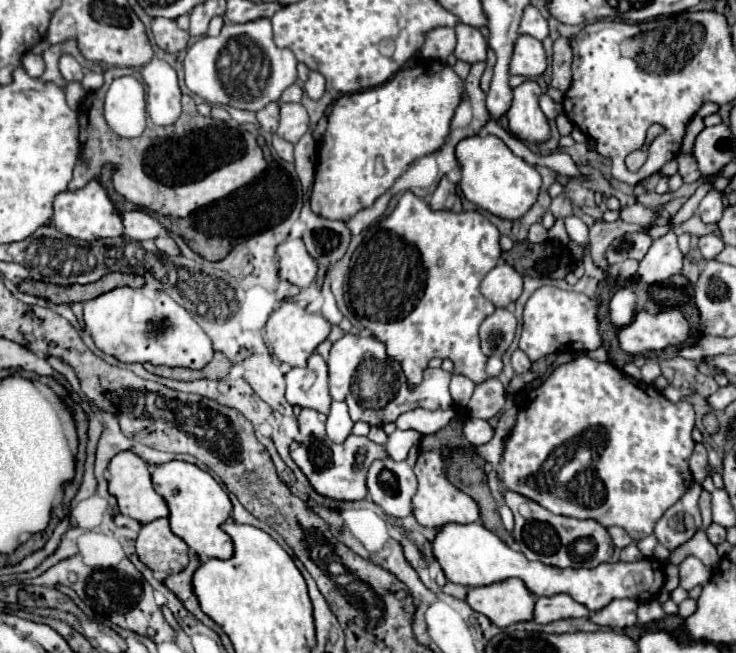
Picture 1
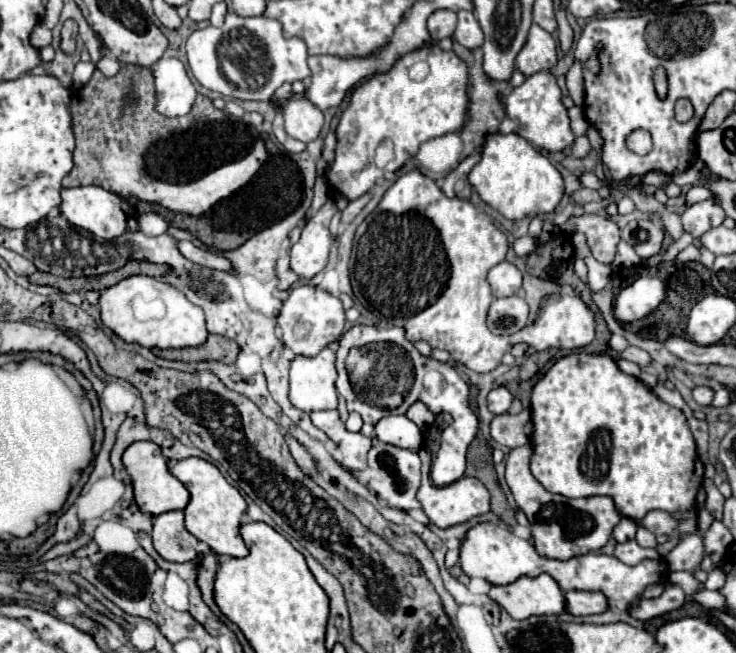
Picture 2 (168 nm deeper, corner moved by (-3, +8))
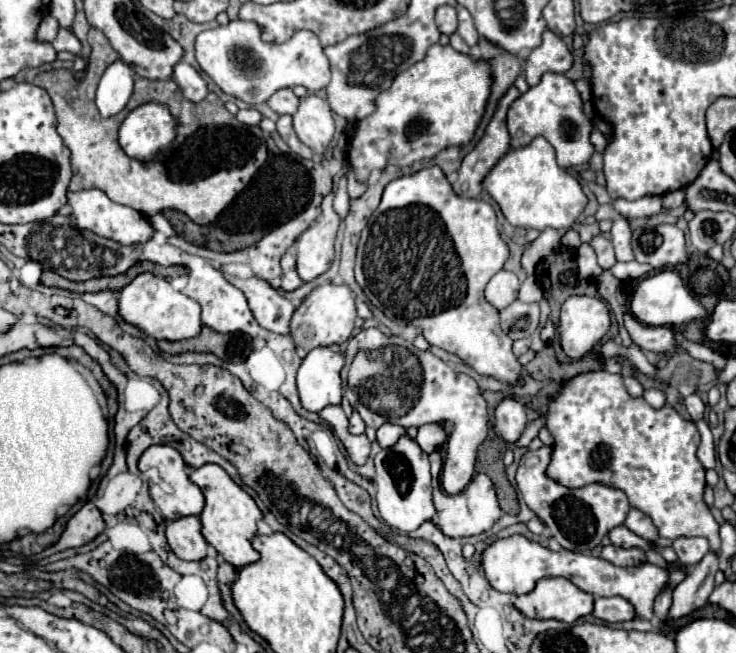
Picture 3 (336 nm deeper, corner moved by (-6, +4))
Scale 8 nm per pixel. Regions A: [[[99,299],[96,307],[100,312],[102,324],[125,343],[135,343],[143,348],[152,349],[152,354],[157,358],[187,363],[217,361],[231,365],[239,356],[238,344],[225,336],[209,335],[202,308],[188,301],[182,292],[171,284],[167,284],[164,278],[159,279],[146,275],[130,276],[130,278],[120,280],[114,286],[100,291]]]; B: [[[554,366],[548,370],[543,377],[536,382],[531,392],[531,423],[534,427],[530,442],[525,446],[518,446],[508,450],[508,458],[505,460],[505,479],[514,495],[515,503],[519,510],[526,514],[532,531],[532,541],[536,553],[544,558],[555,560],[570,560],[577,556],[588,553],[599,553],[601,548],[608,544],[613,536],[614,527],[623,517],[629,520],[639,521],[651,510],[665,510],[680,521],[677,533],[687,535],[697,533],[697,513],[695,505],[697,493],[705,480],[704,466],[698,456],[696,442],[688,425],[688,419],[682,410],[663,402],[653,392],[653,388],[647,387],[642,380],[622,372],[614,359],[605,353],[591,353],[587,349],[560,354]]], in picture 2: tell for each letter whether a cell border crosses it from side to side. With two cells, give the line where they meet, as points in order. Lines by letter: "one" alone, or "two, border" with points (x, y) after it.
A: two, border (209, 335), (198, 346), (165, 349), (154, 347), (152, 349)
B: two, border (530, 442), (529, 471), (547, 491), (573, 498), (606, 495), (623, 516)

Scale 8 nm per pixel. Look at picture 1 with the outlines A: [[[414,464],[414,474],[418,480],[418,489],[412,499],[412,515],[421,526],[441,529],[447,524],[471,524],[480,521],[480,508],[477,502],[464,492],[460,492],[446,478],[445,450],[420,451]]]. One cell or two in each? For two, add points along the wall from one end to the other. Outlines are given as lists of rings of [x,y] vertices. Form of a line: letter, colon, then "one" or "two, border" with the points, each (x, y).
A: one

